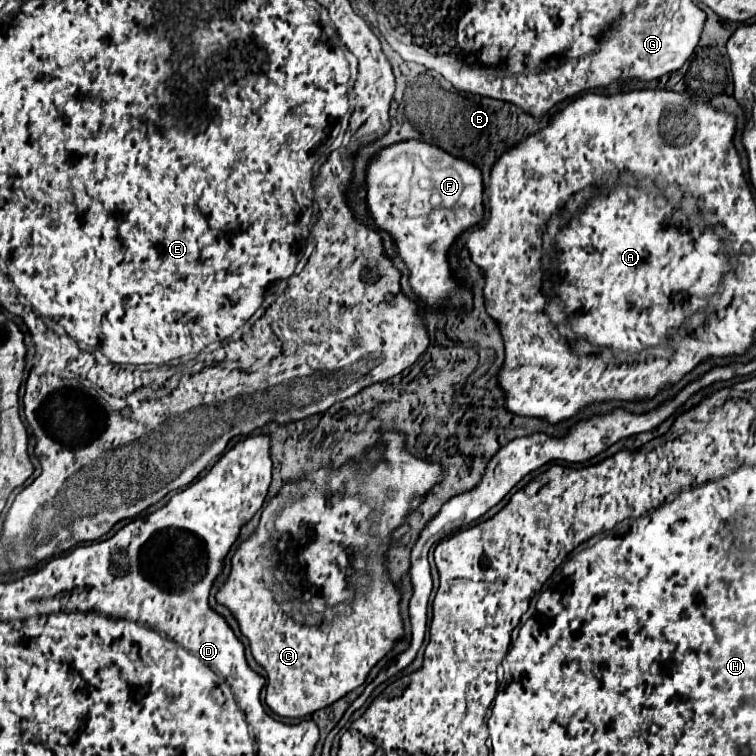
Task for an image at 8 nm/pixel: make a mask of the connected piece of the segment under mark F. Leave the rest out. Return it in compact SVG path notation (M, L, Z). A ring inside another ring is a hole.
M404 141L380 151L378 159L368 165L366 183L368 211L376 225L396 239L396 249L406 259L410 277L416 275L410 285L418 299L428 307L444 307L448 303L470 305L470 289L450 273L448 247L462 231L482 221L482 177L478 167L450 157L436 145Z

